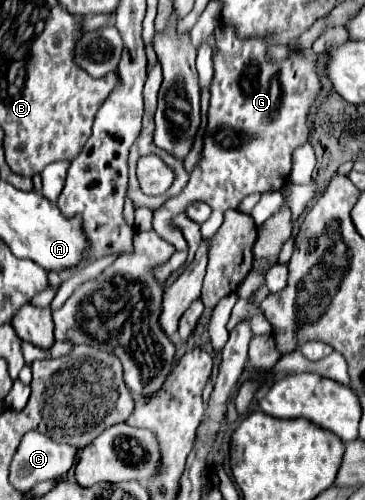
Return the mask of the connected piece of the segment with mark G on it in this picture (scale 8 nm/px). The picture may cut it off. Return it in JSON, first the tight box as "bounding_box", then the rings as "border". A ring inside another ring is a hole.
{"bounding_box":[154,20,322,250],"border":[[[222,20],[216,24],[214,42],[214,78],[210,84],[208,124],[200,160],[182,194],[154,210],[154,230],[174,244],[176,250],[186,250],[188,246],[182,232],[172,224],[172,218],[186,212],[190,204],[206,202],[212,206],[214,212],[204,222],[204,236],[210,238],[216,234],[228,208],[238,208],[254,192],[264,194],[280,190],[286,184],[290,156],[298,146],[308,142],[308,114],[322,90],[316,58],[296,50],[294,44],[288,44],[288,58],[274,62],[268,58],[270,46],[266,42],[254,42],[254,38],[242,42],[242,38],[234,38],[230,26],[222,26]]]}

